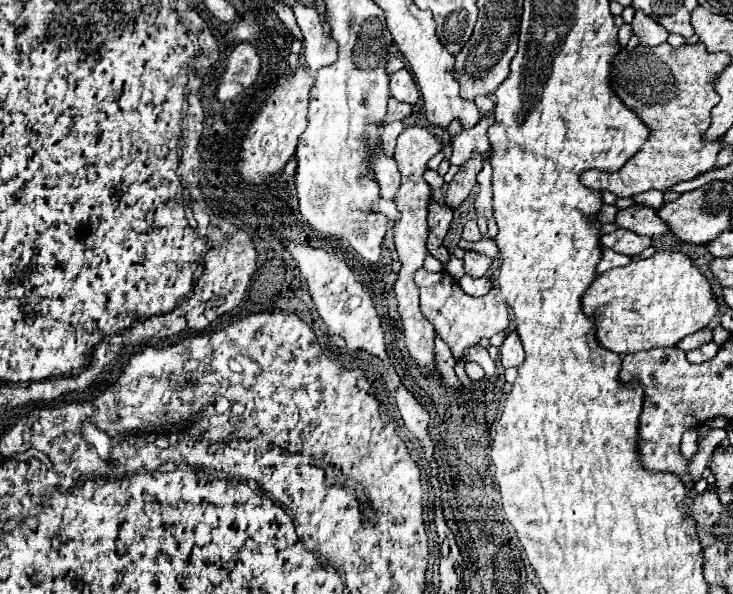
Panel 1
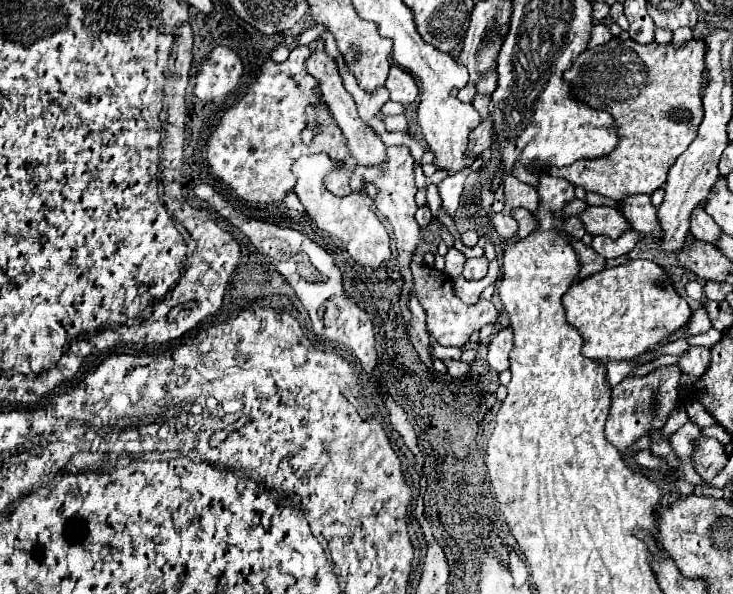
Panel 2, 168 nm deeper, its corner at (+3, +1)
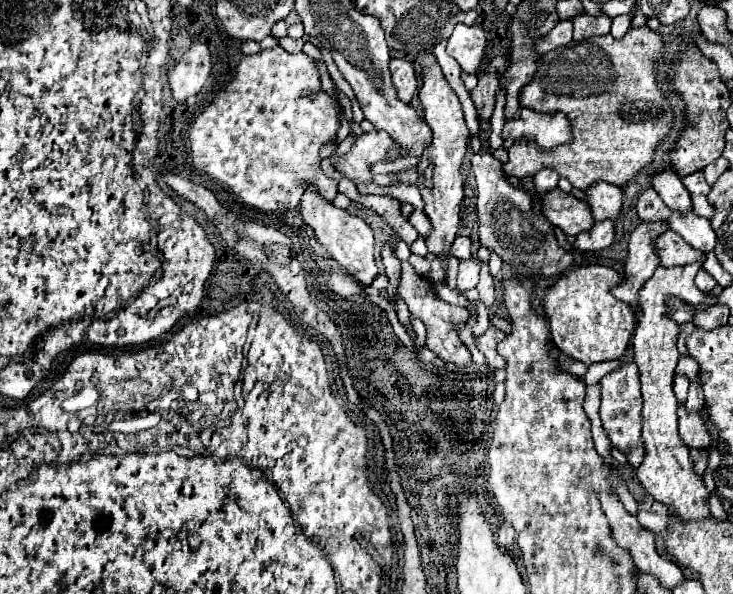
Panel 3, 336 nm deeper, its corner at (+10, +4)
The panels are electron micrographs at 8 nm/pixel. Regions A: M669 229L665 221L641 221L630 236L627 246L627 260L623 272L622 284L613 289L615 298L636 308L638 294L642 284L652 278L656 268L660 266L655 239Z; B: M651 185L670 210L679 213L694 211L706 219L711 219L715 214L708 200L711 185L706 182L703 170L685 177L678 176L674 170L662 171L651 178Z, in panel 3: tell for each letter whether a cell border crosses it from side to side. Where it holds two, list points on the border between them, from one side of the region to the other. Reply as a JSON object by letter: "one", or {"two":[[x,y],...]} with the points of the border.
{"A":"one","B":{"two":[[681,177],[681,183],[689,194],[690,205],[693,210]]}}

